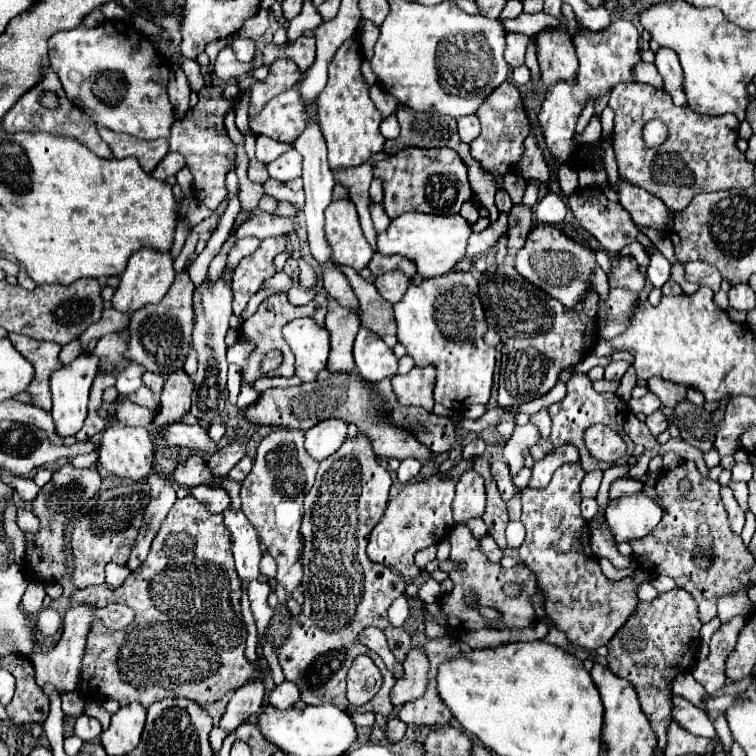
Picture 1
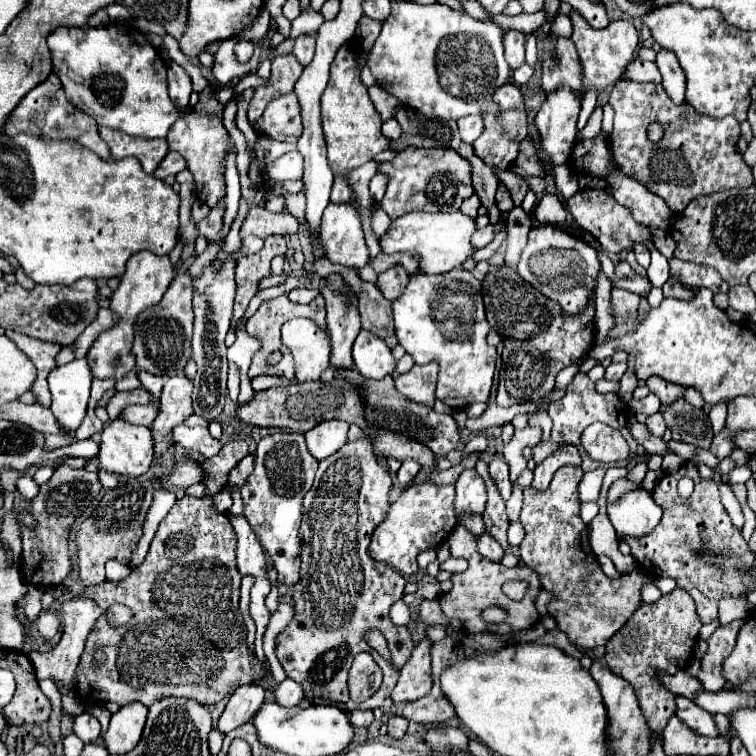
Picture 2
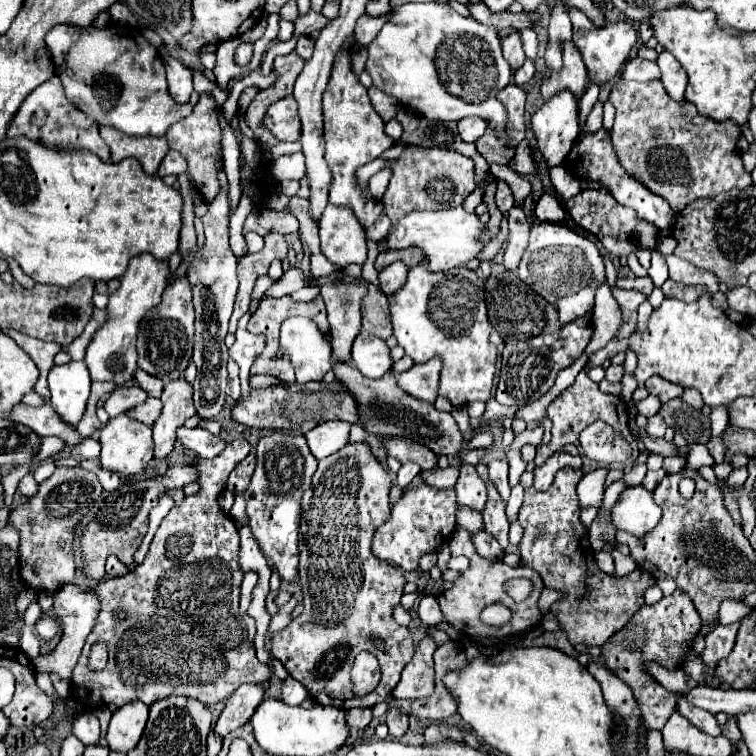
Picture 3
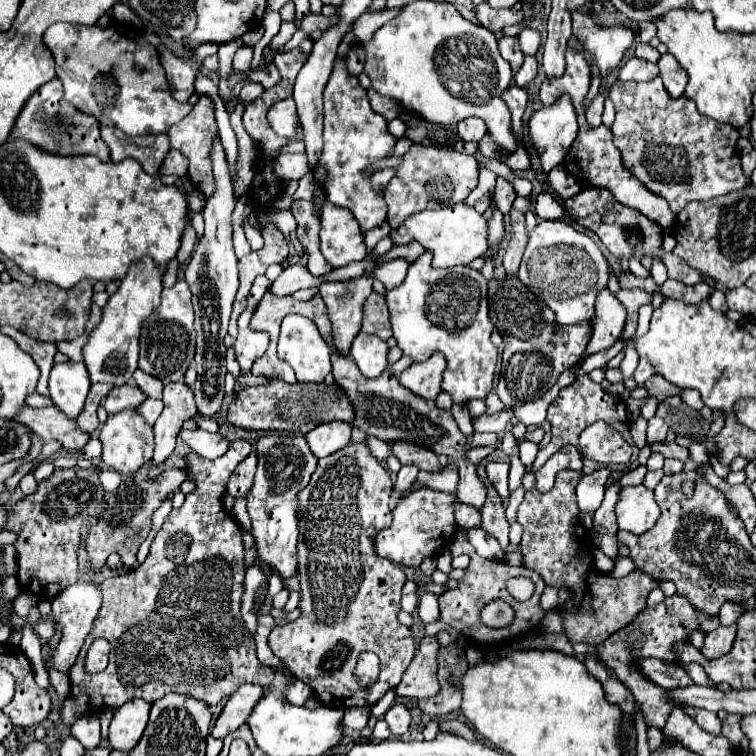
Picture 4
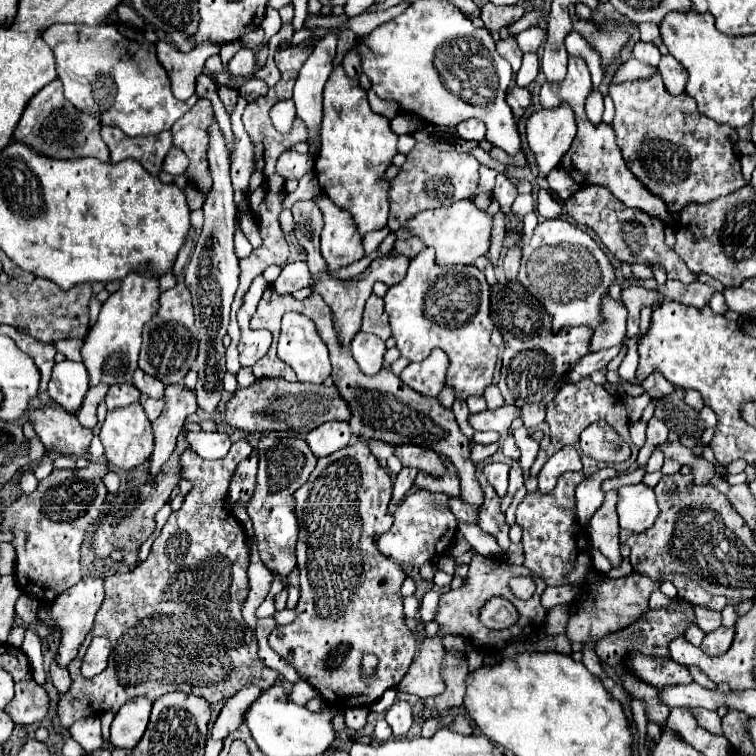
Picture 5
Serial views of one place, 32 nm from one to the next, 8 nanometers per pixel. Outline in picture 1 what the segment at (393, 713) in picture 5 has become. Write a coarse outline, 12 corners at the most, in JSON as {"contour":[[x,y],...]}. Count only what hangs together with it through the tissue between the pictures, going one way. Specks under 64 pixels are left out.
{"contour":[[390,718],[386,738],[398,742],[406,732],[400,718]]}

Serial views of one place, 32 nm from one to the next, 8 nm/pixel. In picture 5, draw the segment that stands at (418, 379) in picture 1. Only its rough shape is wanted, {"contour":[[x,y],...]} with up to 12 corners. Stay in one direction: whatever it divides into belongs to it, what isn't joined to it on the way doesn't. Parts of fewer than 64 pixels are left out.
{"contour":[[436,348],[428,360],[408,364],[400,380],[424,396],[438,396],[448,354]]}

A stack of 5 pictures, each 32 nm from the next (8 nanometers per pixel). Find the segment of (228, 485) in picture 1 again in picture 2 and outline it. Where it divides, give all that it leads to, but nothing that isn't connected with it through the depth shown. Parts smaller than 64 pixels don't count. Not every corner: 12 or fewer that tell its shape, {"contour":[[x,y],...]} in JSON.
{"contour":[[235,486],[226,487],[233,499],[229,512],[243,515],[244,503],[240,490]]}

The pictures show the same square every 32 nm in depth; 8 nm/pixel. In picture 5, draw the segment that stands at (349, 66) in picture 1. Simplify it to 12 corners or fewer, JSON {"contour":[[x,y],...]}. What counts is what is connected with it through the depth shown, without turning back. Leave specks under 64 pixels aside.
{"contour":[[338,66],[318,182],[358,232],[388,222],[398,134]]}

